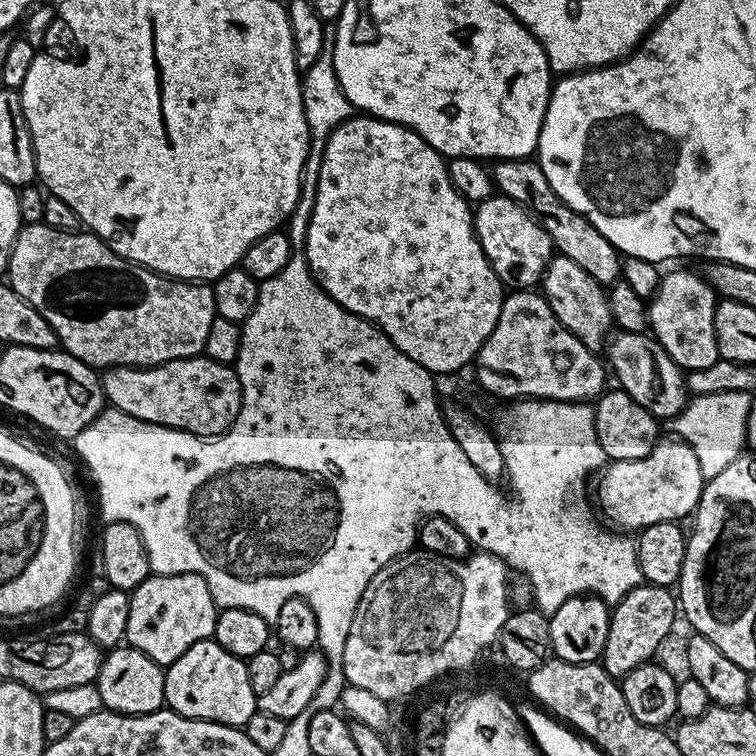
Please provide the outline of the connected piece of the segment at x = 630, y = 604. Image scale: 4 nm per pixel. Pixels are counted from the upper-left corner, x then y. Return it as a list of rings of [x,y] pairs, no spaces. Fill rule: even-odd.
[[[644,582],[623,596],[611,613],[610,634],[606,634],[602,663],[606,674],[623,678],[630,670],[649,663],[655,657],[652,655],[663,646],[676,624],[676,616],[678,620],[678,600],[672,588]]]

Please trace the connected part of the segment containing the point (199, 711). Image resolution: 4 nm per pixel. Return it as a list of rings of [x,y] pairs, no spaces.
[[[215,639],[203,640],[182,658],[167,665],[164,673],[164,702],[171,711],[186,718],[205,720],[215,724],[228,724],[243,729],[245,722],[258,709],[256,695],[250,690],[250,674],[247,663],[241,657],[222,650]]]

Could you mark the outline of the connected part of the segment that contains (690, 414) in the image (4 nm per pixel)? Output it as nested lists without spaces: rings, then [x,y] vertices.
[[[723,392],[722,394],[702,394],[692,396],[684,405],[683,412],[674,418],[675,435],[694,450],[698,466],[702,468],[705,481],[713,480],[734,458],[738,458],[746,448],[746,422],[750,414],[753,397],[747,392]]]

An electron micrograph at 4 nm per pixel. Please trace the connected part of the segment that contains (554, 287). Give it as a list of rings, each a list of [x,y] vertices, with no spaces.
[[[553,255],[542,277],[542,295],[548,299],[548,305],[554,310],[558,322],[562,322],[562,326],[566,326],[566,330],[575,334],[587,348],[596,350],[600,343],[600,347],[605,343],[608,328],[613,327],[608,294],[605,285],[586,274],[582,266],[568,256]]]

